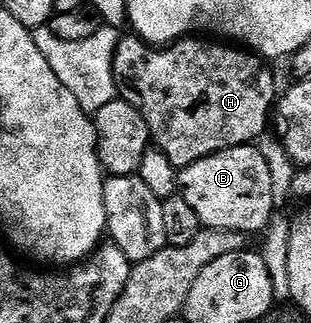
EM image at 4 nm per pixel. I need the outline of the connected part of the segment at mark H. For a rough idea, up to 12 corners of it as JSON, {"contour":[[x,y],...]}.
{"contour":[[201,36],[118,41],[120,101],[173,166],[256,143],[266,59]]}

